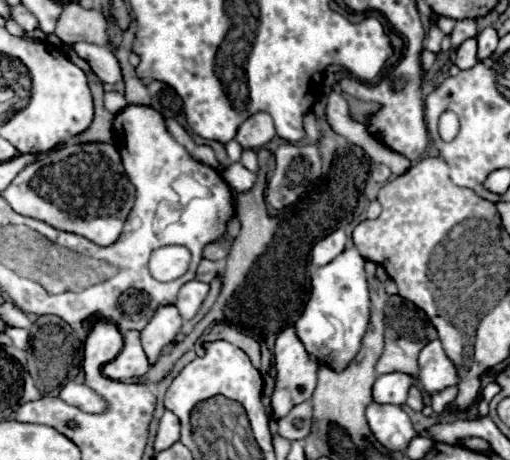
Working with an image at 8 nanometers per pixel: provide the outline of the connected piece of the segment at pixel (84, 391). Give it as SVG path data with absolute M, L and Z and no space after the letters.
M69 382L61 390L61 400L65 400L71 406L81 408L83 412L101 412L101 410L105 410L105 402L93 390L89 390L85 384Z

